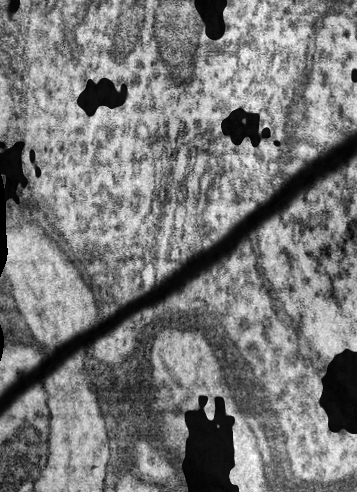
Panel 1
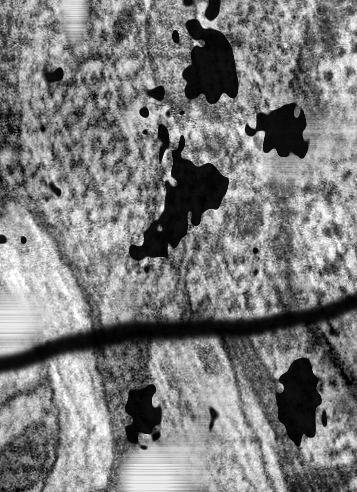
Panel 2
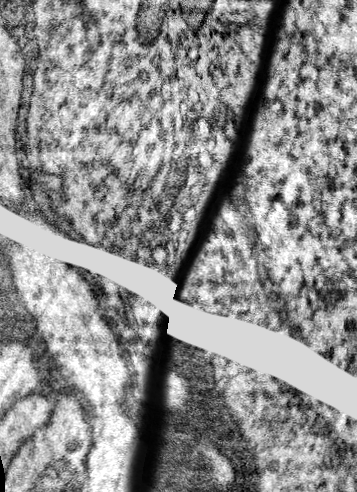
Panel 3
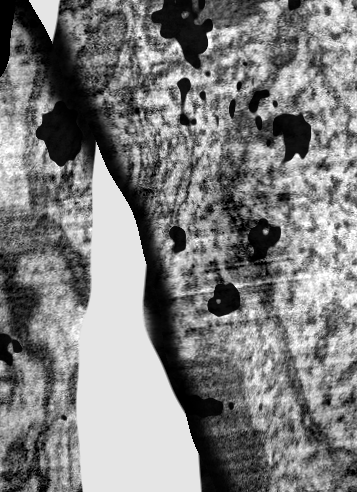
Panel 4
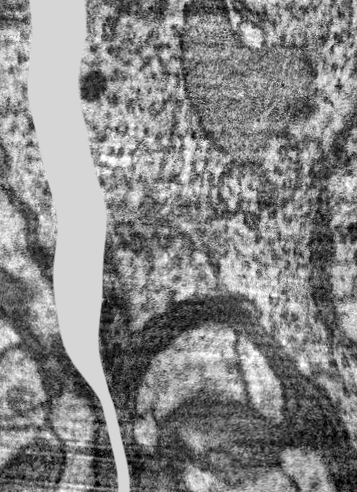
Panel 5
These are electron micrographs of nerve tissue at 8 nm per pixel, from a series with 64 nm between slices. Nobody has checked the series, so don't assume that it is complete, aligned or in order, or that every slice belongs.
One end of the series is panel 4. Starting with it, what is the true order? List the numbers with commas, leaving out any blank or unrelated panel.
4, 3, 1, 2, 5

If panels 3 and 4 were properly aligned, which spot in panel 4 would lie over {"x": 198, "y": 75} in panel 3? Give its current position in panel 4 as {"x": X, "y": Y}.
{"x": 160, "y": 102}

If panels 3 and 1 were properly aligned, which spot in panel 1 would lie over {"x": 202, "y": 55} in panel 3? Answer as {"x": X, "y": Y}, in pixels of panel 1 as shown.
{"x": 188, "y": 83}

